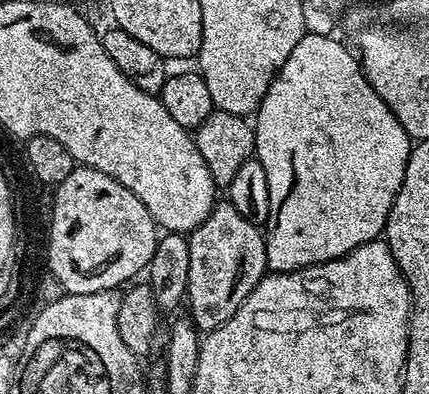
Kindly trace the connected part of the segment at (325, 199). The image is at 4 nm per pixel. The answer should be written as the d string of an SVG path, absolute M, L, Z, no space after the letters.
M305 32L302 39L298 39L298 47L290 51L286 63L282 63L279 73L270 83L266 95L261 99L260 106L254 114L254 128L256 130L255 160L262 163L266 171L266 183L270 187L270 215L266 232L264 233L264 246L268 269L274 273L292 273L295 269L305 269L311 265L321 265L339 257L345 257L350 251L362 247L366 243L377 240L383 234L384 224L388 222L390 207L398 195L404 182L408 160L412 154L413 138L398 123L394 111L386 107L386 103L374 91L374 87L366 79L364 70L360 68L357 54L348 49L342 42L336 41L335 36L318 35Z

